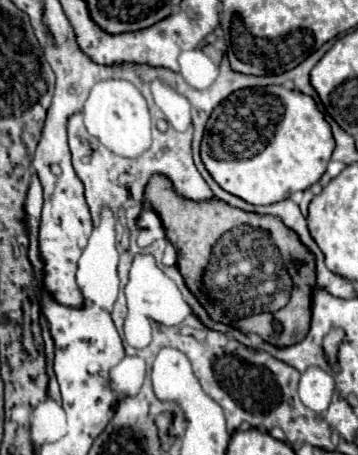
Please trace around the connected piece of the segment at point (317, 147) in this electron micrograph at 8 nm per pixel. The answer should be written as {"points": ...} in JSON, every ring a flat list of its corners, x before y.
{"points":[[266,86,236,90,214,108,204,130,200,156,216,184,226,192,250,204,274,204,318,182,330,162,332,148,334,140,330,126,310,96,282,86]]}

